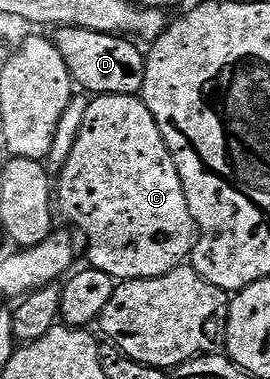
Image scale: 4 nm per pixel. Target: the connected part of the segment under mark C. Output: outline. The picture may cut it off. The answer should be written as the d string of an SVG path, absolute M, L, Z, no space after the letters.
M112 95L111 97L95 96L90 102L88 111L84 111L84 127L80 127L80 135L76 139L76 147L72 147L72 155L68 155L68 163L64 163L61 173L56 177L56 201L66 212L66 217L72 224L78 225L80 232L86 236L86 253L90 256L89 264L95 269L112 275L119 282L135 281L141 277L159 277L168 271L172 271L178 265L183 264L191 256L196 240L196 226L194 216L190 213L188 199L184 195L182 180L178 174L178 168L174 165L174 157L170 154L170 148L164 143L160 135L160 127L148 111L148 107L142 102L141 96L125 97L124 95Z

